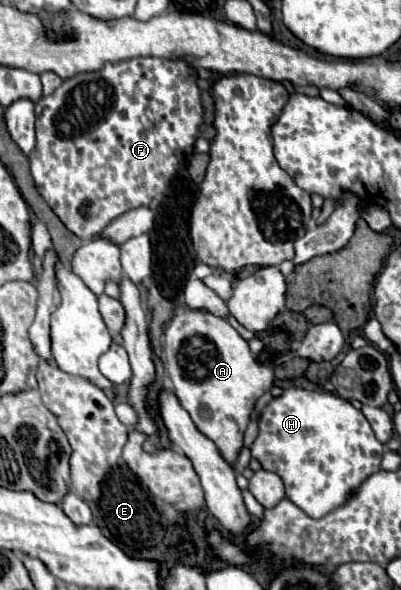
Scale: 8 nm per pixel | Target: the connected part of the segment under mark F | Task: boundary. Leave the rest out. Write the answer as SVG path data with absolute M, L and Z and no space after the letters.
M137 57L137 59L129 59L123 63L107 63L101 71L97 73L79 73L75 77L69 77L63 81L63 85L51 93L49 97L41 97L35 103L35 113L37 113L37 145L29 155L29 163L31 163L31 175L35 181L37 191L43 195L43 199L47 201L47 205L53 209L53 213L63 221L63 225L75 233L81 241L91 241L97 233L103 231L103 227L107 227L117 215L129 211L129 209L137 209L143 205L149 205L151 199L159 193L163 193L169 185L169 181L173 179L173 175L177 173L177 169L187 161L189 153L191 153L191 145L195 143L195 139L201 135L199 133L199 125L203 123L203 107L201 107L201 93L199 87L195 83L197 73L195 69L191 69L185 61L181 59L155 59L155 57Z

